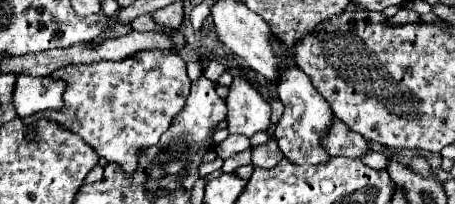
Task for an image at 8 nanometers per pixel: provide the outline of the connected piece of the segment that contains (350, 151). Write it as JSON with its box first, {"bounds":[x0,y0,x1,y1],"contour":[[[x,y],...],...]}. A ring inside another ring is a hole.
{"bounds":[322,120,370,158],"contour":[[[334,120],[334,126],[330,128],[330,132],[324,136],[326,140],[322,140],[326,144],[326,150],[330,152],[330,156],[346,156],[346,158],[362,158],[364,154],[370,152],[370,144],[364,136],[352,132],[342,120]]]}

